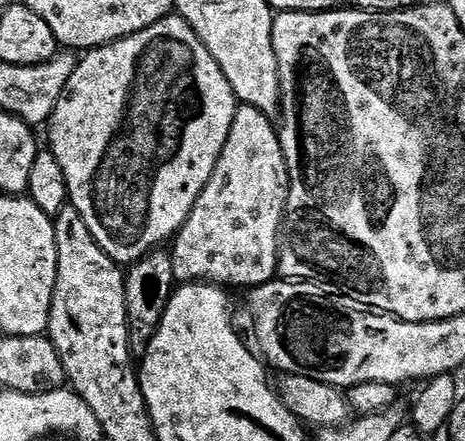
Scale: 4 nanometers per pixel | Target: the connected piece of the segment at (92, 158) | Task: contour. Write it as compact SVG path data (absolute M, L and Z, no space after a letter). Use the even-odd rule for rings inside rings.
M181 16L164 17L156 25L144 28L132 36L83 53L66 88L66 93L58 101L58 106L48 123L48 129L50 129L48 150L56 156L56 160L60 160L60 166L64 168L70 192L69 205L76 212L80 212L84 224L88 224L88 232L92 232L96 244L100 244L100 248L108 252L111 260L119 264L139 262L151 250L157 250L163 244L169 243L188 220L196 200L200 200L200 192L204 192L220 160L220 152L228 140L228 132L232 132L232 122L240 105L238 98L232 92L232 84L228 84L224 72L220 72L220 64L212 60L212 52L204 48L196 32ZM133 70L138 70L138 79L135 80L134 86L129 86L126 82L118 82L118 78L128 77Z

